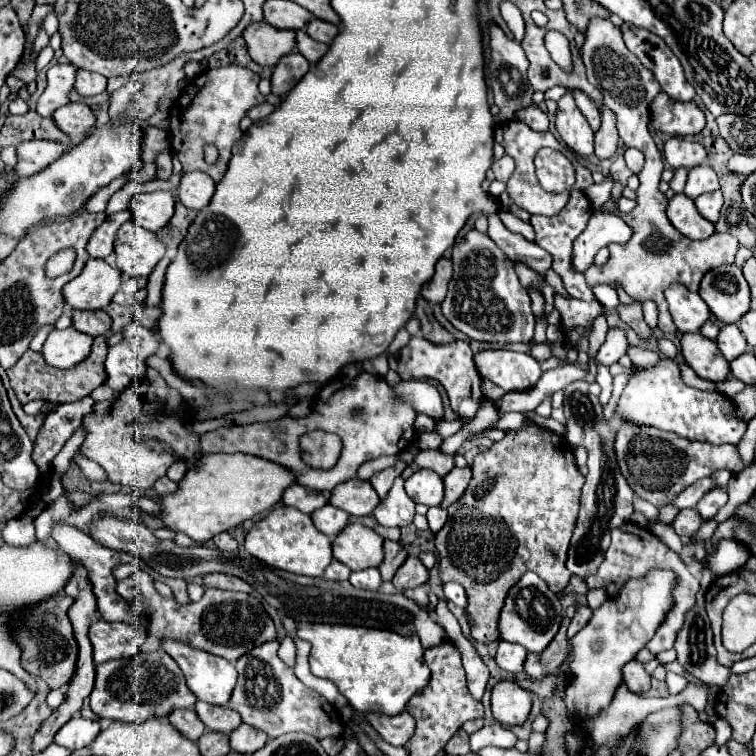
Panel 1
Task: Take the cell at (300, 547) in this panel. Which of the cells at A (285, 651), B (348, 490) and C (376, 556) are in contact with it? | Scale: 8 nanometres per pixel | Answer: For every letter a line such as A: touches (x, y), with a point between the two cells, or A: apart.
A: apart
B: apart
C: touches (331, 549)

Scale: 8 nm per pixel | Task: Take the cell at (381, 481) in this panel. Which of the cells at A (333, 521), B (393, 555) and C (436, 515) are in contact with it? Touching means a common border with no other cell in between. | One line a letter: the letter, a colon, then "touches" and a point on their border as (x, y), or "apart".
A: apart
B: apart
C: apart

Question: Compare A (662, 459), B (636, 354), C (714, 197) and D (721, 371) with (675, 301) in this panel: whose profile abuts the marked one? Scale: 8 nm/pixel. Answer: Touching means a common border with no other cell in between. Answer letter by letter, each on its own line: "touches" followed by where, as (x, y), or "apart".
A: apart
B: apart
C: apart
D: touches (692, 333)

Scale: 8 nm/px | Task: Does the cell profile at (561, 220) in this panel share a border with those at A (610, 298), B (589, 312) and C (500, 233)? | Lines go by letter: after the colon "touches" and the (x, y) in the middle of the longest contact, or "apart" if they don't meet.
A: touches (593, 293)
B: touches (582, 300)
C: touches (545, 250)

